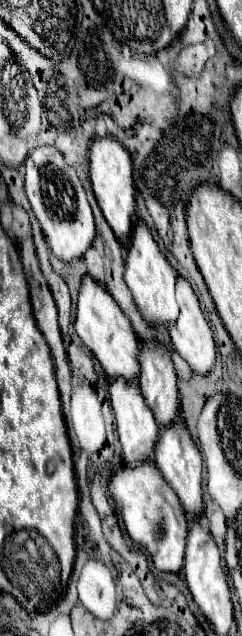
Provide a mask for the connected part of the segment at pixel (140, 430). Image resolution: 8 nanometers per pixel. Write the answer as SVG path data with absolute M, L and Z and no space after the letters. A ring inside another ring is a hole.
M111 378L109 380L109 400L115 412L115 424L117 424L117 434L123 446L123 460L129 466L135 466L139 460L153 460L153 446L159 434L159 426L155 422L155 416L151 408L147 406L137 382L127 382L125 378Z

